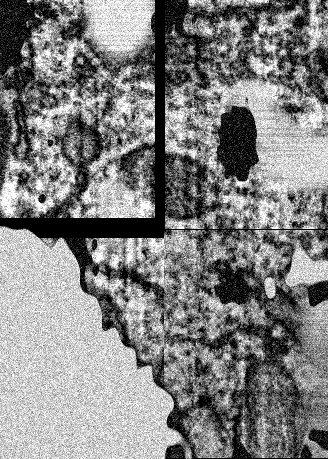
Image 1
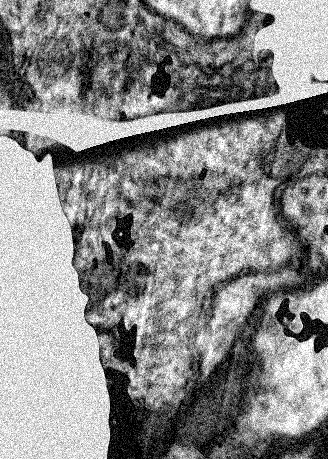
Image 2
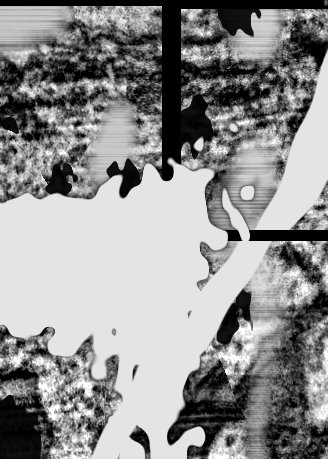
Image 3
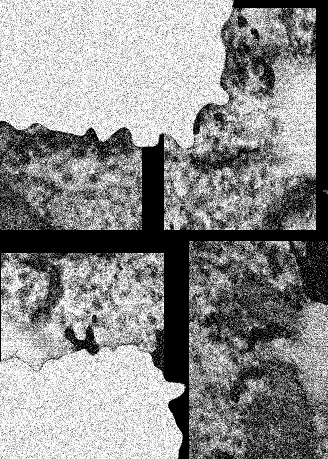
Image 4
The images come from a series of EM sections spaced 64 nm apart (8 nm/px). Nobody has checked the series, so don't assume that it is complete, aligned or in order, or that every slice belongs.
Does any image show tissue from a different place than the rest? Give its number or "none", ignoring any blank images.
none

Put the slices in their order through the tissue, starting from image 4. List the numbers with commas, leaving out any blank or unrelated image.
4, 2, 1, 3

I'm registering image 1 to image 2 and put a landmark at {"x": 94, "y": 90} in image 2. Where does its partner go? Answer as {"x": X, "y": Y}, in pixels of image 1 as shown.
{"x": 307, "y": 84}

